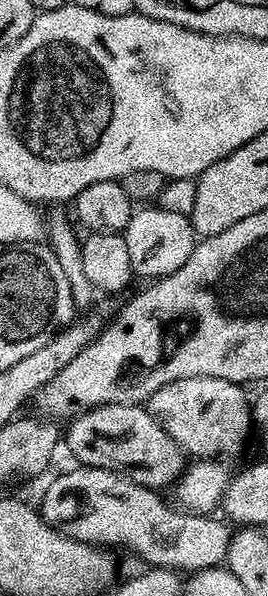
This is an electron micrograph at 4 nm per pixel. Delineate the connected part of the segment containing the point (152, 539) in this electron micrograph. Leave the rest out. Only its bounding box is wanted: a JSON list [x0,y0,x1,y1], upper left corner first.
[39,466,232,574]

